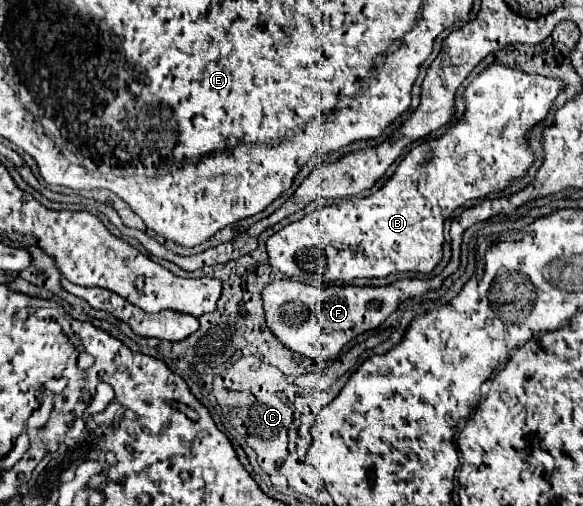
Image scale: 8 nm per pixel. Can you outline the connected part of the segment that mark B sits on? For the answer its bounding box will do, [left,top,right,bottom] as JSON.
[266,61,566,285]

